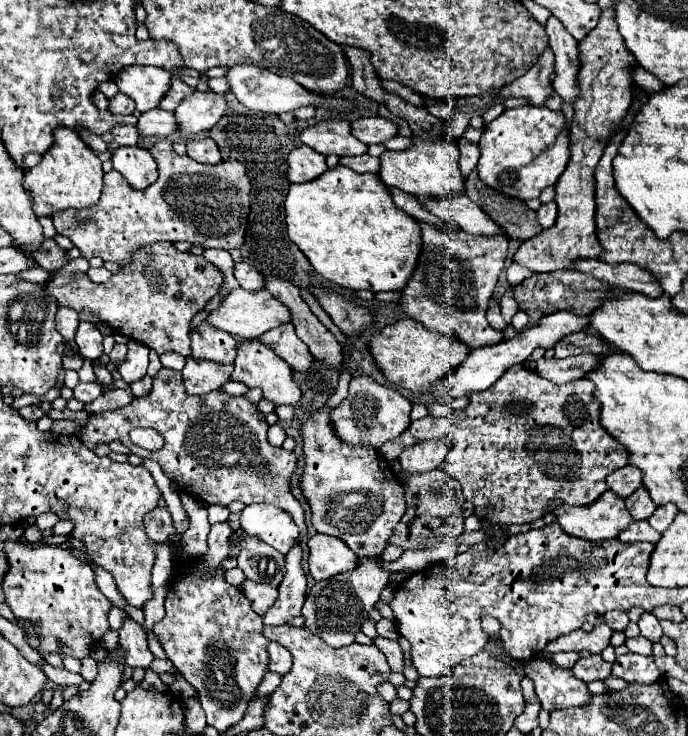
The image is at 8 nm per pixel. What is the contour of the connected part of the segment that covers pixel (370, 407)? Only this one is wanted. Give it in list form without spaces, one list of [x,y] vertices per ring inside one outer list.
[[[354,377],[349,383],[348,396],[330,411],[330,423],[336,431],[336,437],[340,443],[352,445],[352,447],[370,447],[380,449],[384,443],[394,441],[404,433],[412,419],[410,419],[412,403],[402,397],[400,393],[378,385],[370,377]]]

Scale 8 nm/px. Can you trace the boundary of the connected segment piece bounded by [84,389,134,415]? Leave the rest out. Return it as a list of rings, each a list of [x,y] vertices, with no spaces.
[[[112,389],[112,391],[104,391],[94,403],[88,403],[84,409],[90,415],[98,415],[98,413],[104,413],[104,411],[112,411],[112,409],[124,407],[130,399],[134,399],[130,389]]]

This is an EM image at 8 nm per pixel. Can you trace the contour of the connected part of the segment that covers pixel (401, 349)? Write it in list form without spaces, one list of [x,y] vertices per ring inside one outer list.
[[[400,319],[398,323],[386,325],[384,329],[376,331],[368,347],[378,369],[388,381],[414,393],[420,393],[420,389],[428,389],[428,385],[432,385],[432,381],[438,381],[440,375],[456,369],[456,365],[460,365],[460,361],[464,361],[464,357],[470,353],[470,349],[456,337],[428,331],[412,319]]]

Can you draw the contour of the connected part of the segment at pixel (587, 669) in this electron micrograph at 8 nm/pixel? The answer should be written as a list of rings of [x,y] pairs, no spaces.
[[[588,655],[588,657],[580,657],[574,667],[572,667],[572,673],[590,683],[590,681],[596,681],[596,679],[606,679],[610,675],[610,669],[612,665],[606,663],[600,655]]]

